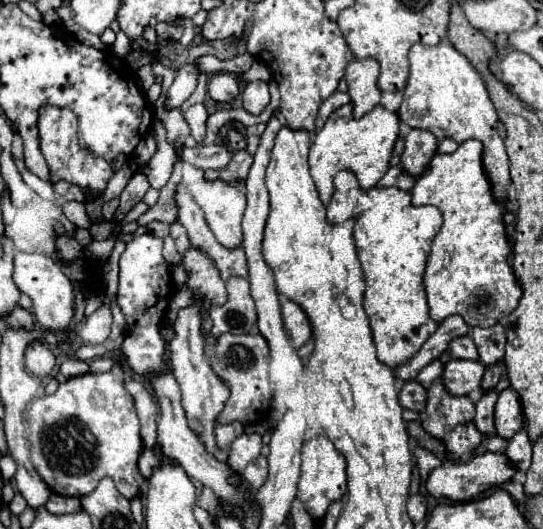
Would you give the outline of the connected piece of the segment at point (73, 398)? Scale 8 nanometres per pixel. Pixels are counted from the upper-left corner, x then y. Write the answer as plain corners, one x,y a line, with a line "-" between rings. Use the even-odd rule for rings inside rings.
121,367
107,373
71,377
53,395
39,397
29,407
31,461
51,491
67,497
91,493
103,477
111,477
119,493
133,499
145,477
137,469
143,443
135,399
123,387

